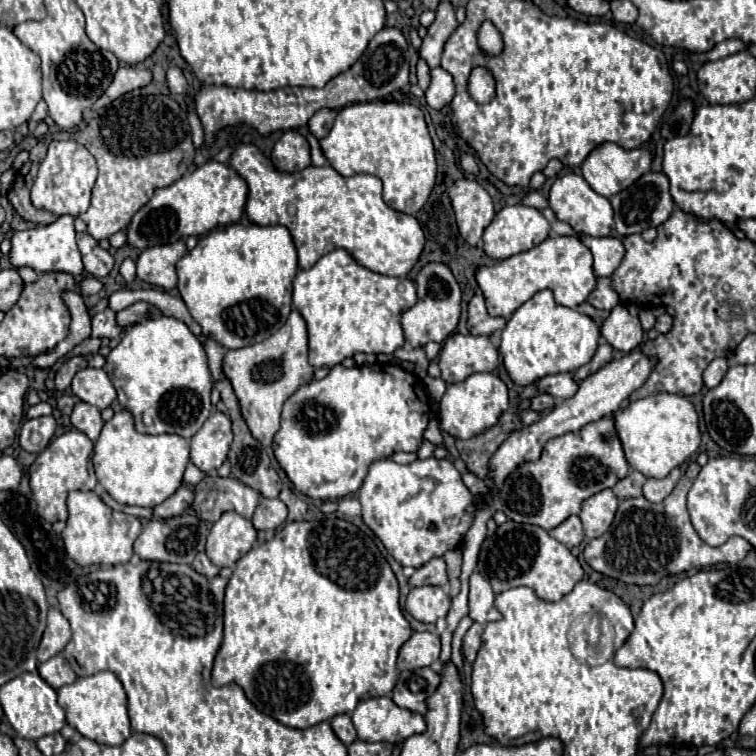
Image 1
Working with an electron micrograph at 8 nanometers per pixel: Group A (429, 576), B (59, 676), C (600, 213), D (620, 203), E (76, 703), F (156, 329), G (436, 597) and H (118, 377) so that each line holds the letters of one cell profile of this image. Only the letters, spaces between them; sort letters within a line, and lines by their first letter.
A
B
C
D
E
F H
G

